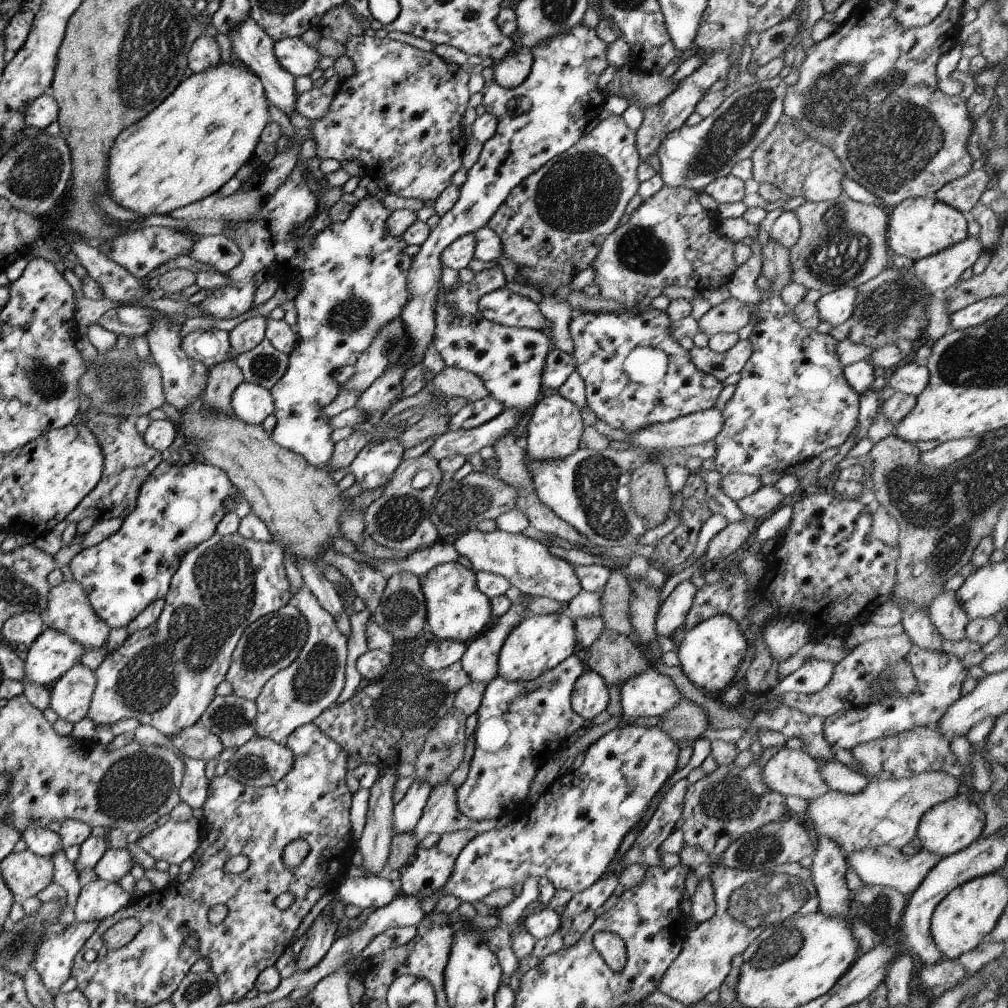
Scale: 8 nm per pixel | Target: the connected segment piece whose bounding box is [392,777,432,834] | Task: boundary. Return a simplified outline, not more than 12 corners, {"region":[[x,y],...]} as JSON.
{"region":[[413,777],[393,805],[396,834],[412,832],[432,787]]}

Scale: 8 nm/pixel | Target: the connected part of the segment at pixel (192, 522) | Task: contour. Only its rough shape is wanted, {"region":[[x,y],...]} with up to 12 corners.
{"region":[[198,458],[159,462],[72,580],[109,628],[164,598],[239,497]]}

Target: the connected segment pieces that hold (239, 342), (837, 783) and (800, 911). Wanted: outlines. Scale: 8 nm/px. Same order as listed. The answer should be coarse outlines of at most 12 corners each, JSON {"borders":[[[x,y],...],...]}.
{"borders":[[[264,317],[246,319],[228,332],[235,355],[264,339]],[[838,761],[821,762],[819,774],[831,791],[859,794],[870,783]],[[799,862],[716,865],[715,914],[656,988],[686,1007],[767,925],[818,910]]]}

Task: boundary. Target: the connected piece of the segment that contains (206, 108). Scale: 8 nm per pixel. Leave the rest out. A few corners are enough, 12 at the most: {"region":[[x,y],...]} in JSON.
{"region":[[240,62],[123,130],[106,194],[138,216],[215,193],[269,122]]}

